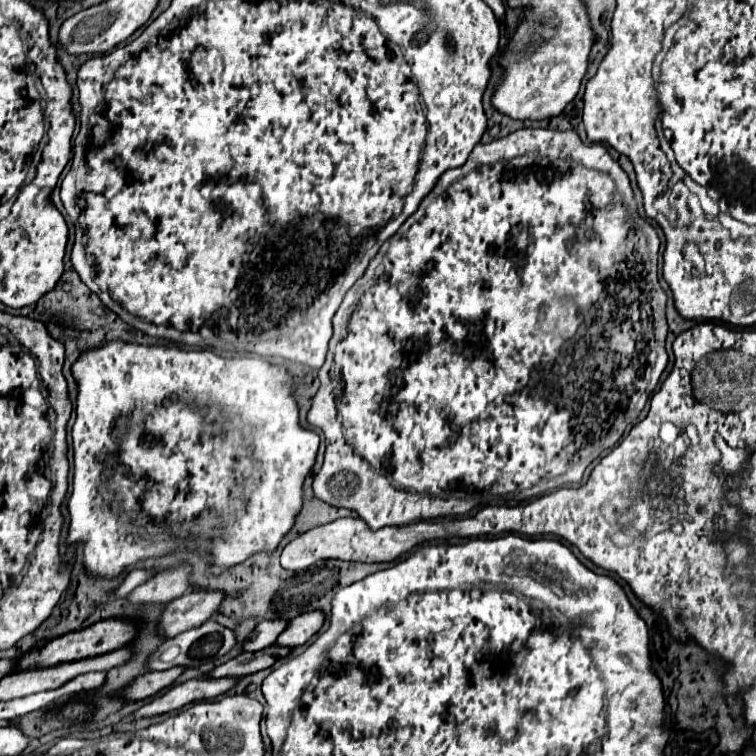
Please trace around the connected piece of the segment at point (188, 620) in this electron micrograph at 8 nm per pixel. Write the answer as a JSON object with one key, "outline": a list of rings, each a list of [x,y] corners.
{"outline":[[[198,590],[186,592],[184,596],[172,600],[160,618],[160,632],[172,638],[180,632],[192,630],[202,622],[210,620],[222,604],[222,590]]]}

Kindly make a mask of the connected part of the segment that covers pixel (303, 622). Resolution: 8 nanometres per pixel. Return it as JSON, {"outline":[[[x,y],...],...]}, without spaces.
{"outline":[[[318,610],[316,612],[304,612],[288,624],[288,628],[278,636],[276,644],[290,646],[290,648],[300,646],[300,644],[308,642],[322,628],[324,622],[326,622],[326,614],[322,610],[320,612]]]}

